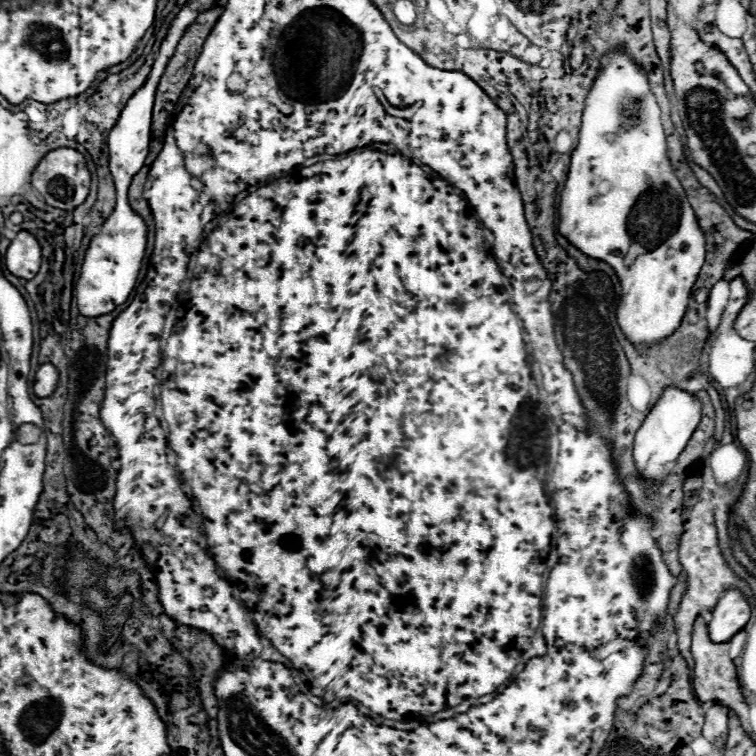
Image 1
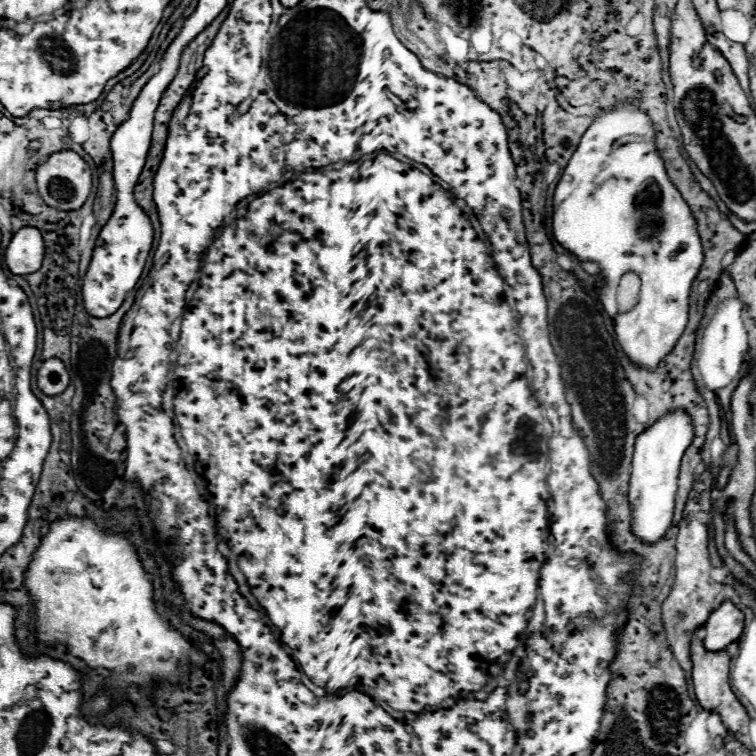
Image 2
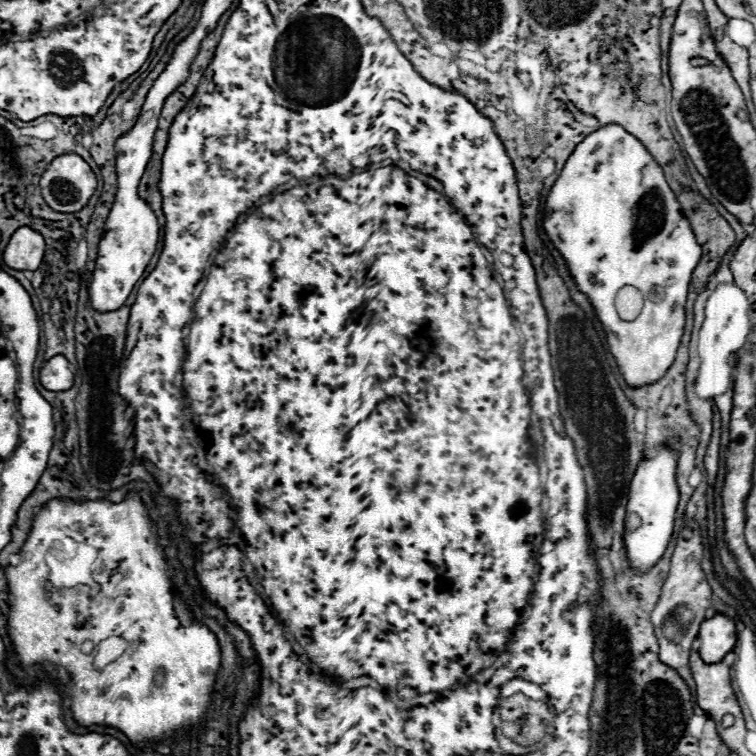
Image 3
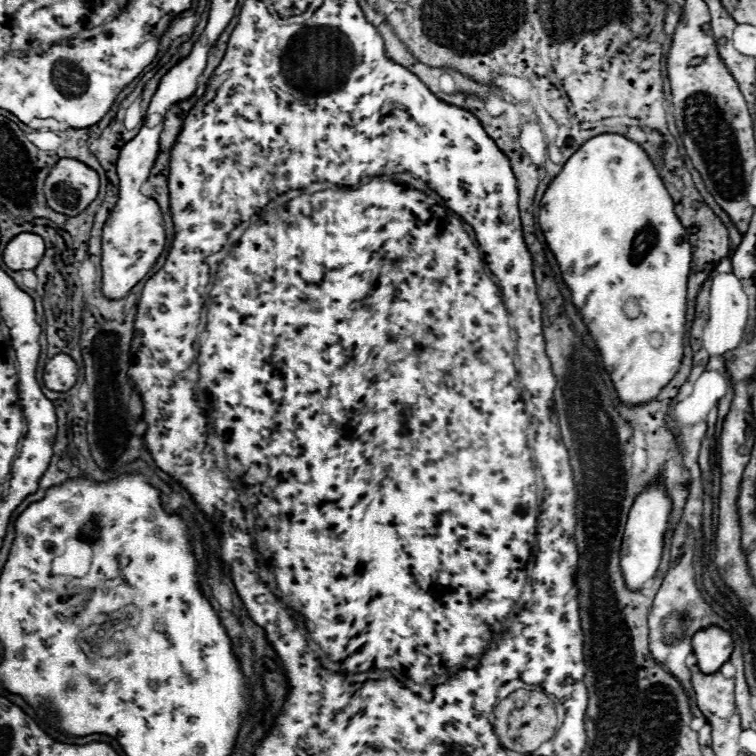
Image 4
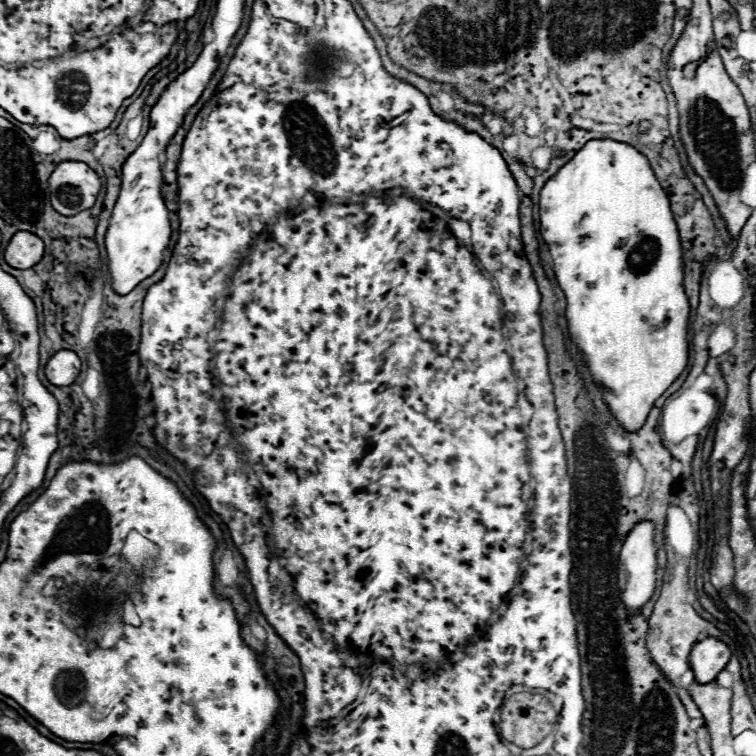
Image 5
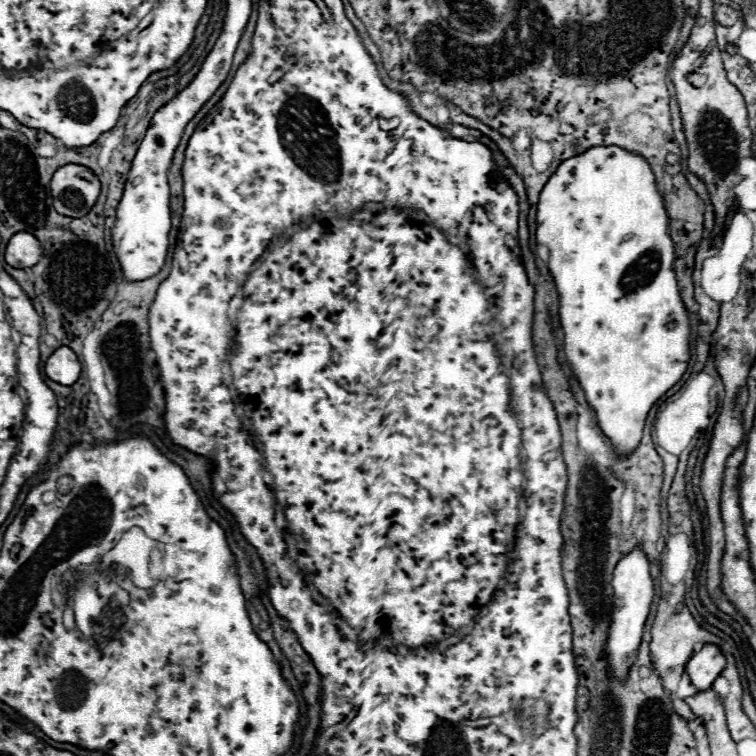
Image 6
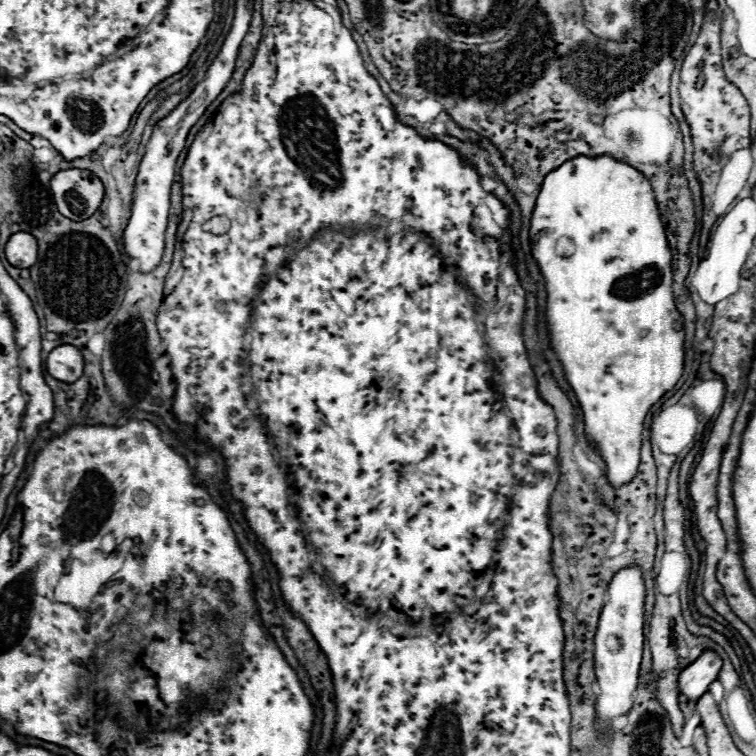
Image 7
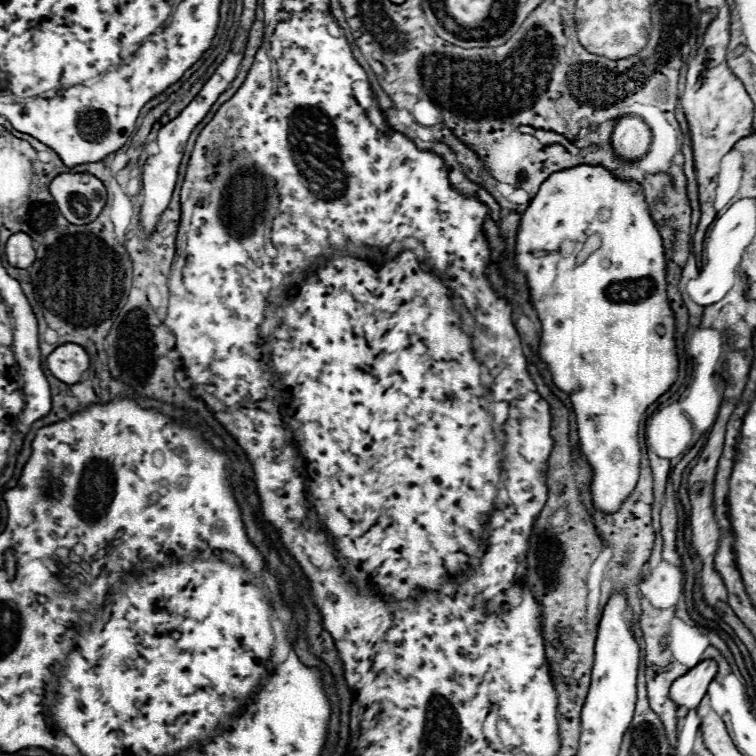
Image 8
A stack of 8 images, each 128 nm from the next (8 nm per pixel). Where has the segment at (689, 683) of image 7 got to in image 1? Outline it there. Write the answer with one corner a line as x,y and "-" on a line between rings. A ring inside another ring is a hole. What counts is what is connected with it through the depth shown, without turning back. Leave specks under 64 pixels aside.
728,590
718,600
712,610
712,620
708,624
710,640
720,644
728,642
734,634
744,630
750,620
750,604
738,590

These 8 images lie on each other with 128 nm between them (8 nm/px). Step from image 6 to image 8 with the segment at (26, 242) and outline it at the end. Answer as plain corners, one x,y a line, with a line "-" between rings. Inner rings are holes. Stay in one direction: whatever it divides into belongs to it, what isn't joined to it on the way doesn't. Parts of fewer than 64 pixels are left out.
18,232
18,234
12,234
8,238
8,244
6,244
6,260
16,266
16,268
28,268
36,258
36,250
34,250
34,240
24,234
24,232

